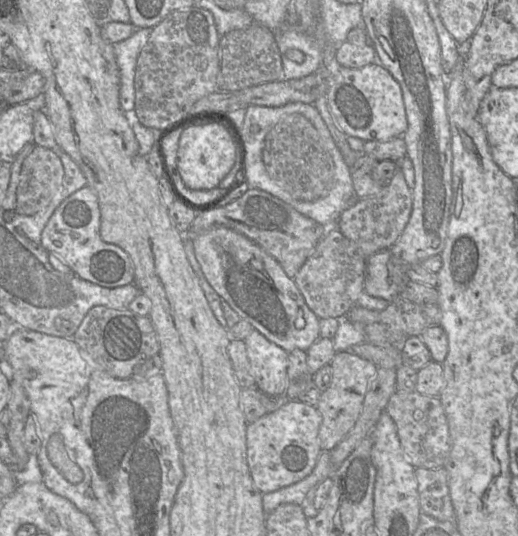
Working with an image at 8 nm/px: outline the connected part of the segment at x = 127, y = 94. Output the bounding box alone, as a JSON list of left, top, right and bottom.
[112,28,152,112]

